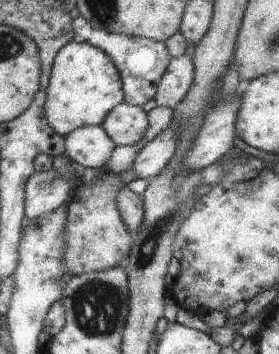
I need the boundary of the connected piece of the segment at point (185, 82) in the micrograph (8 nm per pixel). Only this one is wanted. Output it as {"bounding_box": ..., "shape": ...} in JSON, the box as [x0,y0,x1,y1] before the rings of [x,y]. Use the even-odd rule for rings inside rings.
{"bounding_box":[156,56,195,109],"shape":[[[192,56],[173,58],[166,75],[159,83],[156,105],[174,109],[189,92],[195,78],[195,65]]]}

